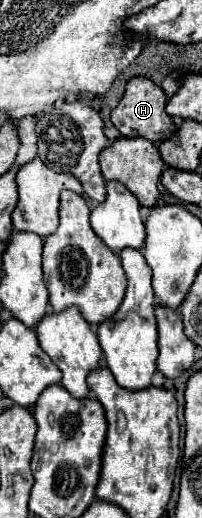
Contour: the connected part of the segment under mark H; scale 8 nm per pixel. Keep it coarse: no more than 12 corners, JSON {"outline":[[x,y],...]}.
{"outline":[[132,78],[112,110],[126,138],[154,144],[176,132],[164,90]]}

